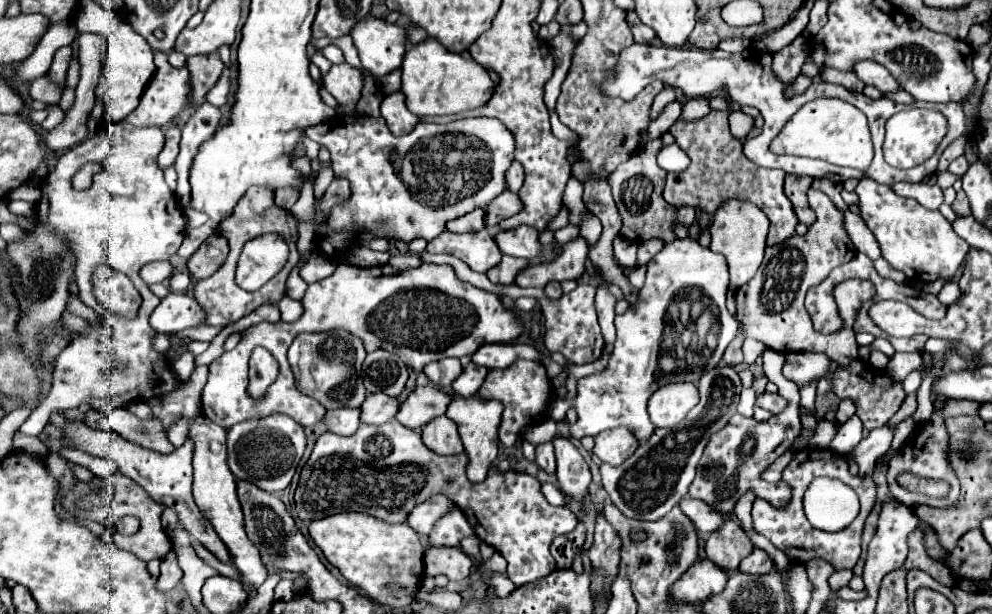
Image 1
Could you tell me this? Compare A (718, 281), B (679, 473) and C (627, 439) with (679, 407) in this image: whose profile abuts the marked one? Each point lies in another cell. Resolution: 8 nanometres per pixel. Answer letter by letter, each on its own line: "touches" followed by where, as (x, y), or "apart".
A: touches (657, 389)
B: touches (687, 413)
C: apart

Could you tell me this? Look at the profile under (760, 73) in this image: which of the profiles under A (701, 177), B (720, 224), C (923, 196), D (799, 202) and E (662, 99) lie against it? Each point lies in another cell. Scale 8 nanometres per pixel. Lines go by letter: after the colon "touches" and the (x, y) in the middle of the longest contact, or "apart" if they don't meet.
A: touches (758, 164)
B: apart
C: touches (907, 182)
D: touches (800, 174)
E: touches (672, 87)

